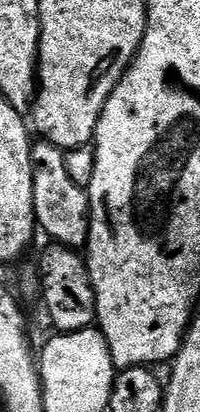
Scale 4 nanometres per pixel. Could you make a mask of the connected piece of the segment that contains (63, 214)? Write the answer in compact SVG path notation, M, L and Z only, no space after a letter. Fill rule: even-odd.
M36 141L31 148L31 167L33 168L33 212L35 225L51 237L57 246L67 246L70 250L82 251L87 244L91 205L87 191L69 177L65 169L65 153L52 142Z

